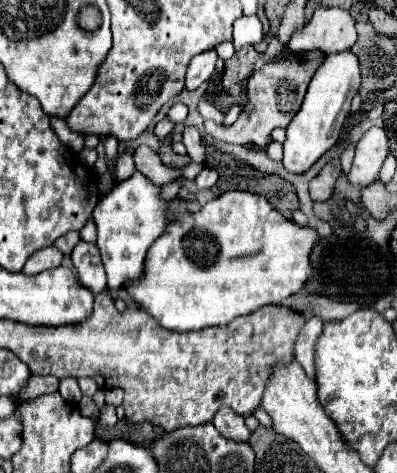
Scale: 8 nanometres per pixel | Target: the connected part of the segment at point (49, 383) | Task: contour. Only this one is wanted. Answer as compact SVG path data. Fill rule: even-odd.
M31 376L25 392L17 398L17 402L31 400L31 398L37 398L37 396L43 396L43 394L51 394L51 392L57 392L57 390L59 390L59 378L53 378L53 376Z

